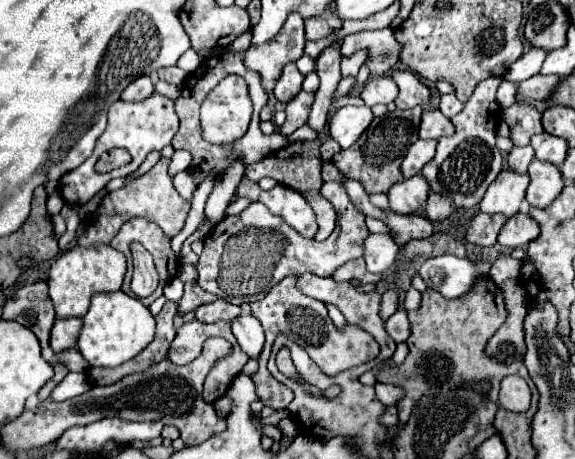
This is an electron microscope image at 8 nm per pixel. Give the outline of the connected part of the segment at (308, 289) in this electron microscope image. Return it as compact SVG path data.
M301 275L297 287L309 295L309 297L319 297L319 301L323 303L333 303L335 307L339 307L339 311L345 315L347 323L351 325L357 325L357 327L363 327L365 331L369 331L377 343L381 345L381 353L377 357L377 361L383 361L387 357L391 357L391 353L395 351L395 341L387 335L385 331L385 321L379 317L379 307L381 307L381 295L377 291L371 291L371 293L359 293L355 287L351 287L351 283L337 283L333 281L331 277L315 277L315 275Z

